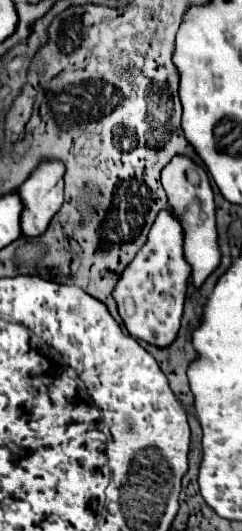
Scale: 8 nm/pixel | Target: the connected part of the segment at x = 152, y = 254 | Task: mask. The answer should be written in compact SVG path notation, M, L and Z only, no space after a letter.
M161 210L145 246L131 264L127 264L113 288L119 316L133 338L145 340L157 348L167 348L175 342L181 326L189 274L191 268L183 258L183 228L179 228L179 222L175 222L169 210Z

